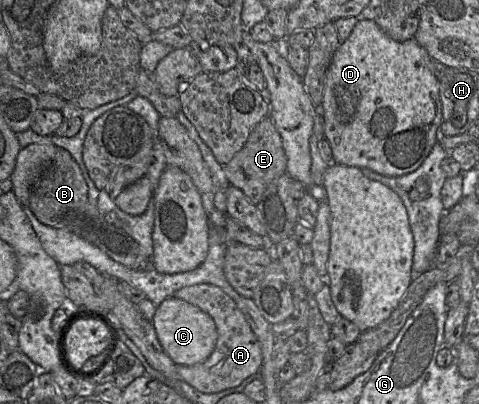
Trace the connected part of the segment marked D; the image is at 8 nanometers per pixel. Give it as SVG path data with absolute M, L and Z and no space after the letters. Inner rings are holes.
M358 19L350 36L340 43L333 55L326 73L323 101L321 103L324 119L325 138L330 142L334 163L358 168L369 168L388 177L406 175L418 169L429 155L433 146L439 142L439 127L442 121L442 103L440 99L439 81L430 70L428 52L414 39L398 42L390 38L374 20Z

